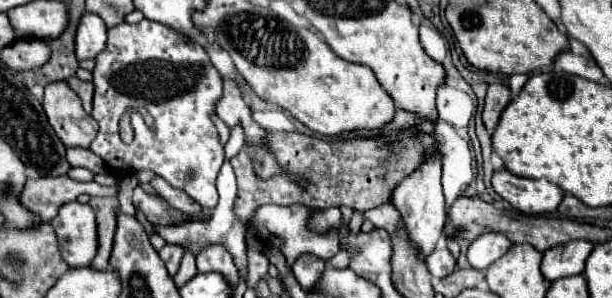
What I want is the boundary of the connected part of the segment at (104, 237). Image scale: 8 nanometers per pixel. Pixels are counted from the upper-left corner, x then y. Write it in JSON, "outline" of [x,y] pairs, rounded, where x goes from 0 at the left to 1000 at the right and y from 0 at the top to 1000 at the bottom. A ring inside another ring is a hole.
{"outline":[[[150,661],[147,695],[154,701],[157,748],[160,748],[160,849],[147,883],[147,896],[157,909],[173,909],[176,862],[183,842],[183,809],[186,809],[186,768],[190,768],[190,701],[196,688],[193,668]]]}

